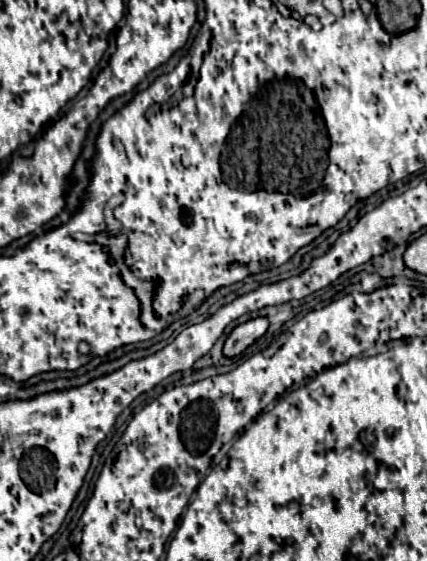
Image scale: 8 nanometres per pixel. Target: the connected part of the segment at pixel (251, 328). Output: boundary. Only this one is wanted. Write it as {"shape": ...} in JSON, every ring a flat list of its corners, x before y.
{"shape":[[251,318,239,326,233,328,233,332,229,334,229,338,225,340,225,346,223,346,223,354,227,358,233,358,237,354,241,354,247,346,251,346,257,338,261,338,265,332,267,332,267,326,269,326,269,320,267,318]]}

